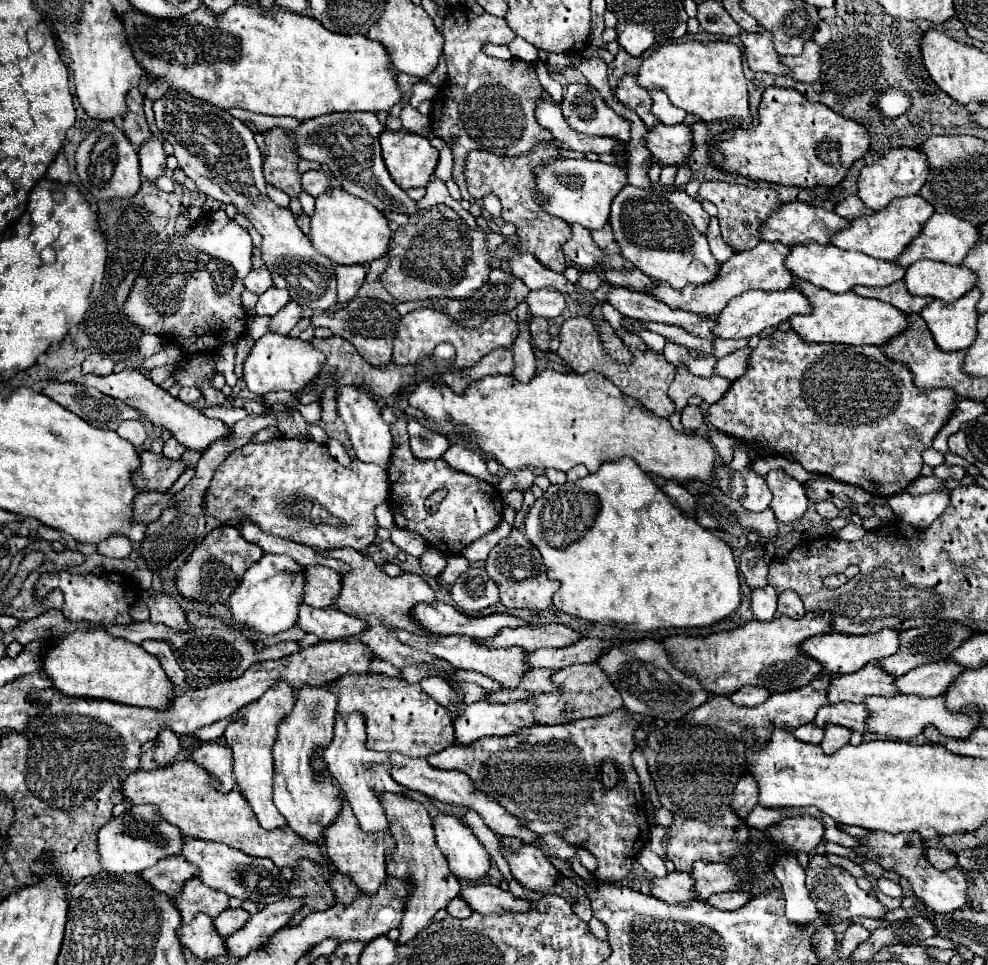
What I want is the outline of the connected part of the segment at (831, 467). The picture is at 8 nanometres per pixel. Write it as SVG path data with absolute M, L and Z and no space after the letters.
M776 331L770 337L760 339L758 347L752 349L750 357L748 357L748 369L746 373L736 379L730 389L726 391L726 395L716 401L714 405L710 405L708 409L708 421L712 427L716 427L718 431L740 439L746 445L758 443L764 455L772 455L778 453L782 457L788 457L796 463L800 463L806 471L816 473L816 475L826 475L832 477L834 481L842 481L848 485L856 485L862 487L864 491L878 495L878 497L892 497L898 495L902 491L906 491L906 487L920 475L922 469L922 451L932 447L932 439L934 435L942 429L944 421L948 421L948 415L954 409L954 393L950 393L950 389L914 389L914 381L910 377L908 369L902 369L902 365L894 365L894 361L886 361L886 357L882 357L882 351L874 345L832 345L832 343L822 343L822 345L806 345L794 331Z

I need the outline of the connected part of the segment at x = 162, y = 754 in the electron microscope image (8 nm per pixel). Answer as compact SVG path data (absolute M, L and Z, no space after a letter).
M162 731L158 737L158 745L154 751L154 761L160 767L166 767L170 763L174 763L176 755L180 753L180 741L172 731Z

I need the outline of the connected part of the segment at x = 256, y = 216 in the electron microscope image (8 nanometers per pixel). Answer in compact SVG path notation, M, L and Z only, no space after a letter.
M172 89L170 99L162 97L154 101L154 119L166 141L174 145L180 169L196 183L198 191L224 205L234 205L262 235L260 257L272 273L274 287L288 289L292 301L298 301L304 309L326 311L336 305L332 261L312 247L310 239L298 229L292 211L278 207L266 195L262 157L254 133L228 111L178 89Z

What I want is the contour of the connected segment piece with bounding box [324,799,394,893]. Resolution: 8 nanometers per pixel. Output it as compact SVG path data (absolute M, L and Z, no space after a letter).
M342 799L342 807L340 807L336 821L332 821L328 825L328 829L324 829L324 847L326 847L330 861L336 865L338 871L342 871L344 875L350 875L352 881L356 883L356 887L366 893L376 893L378 887L382 885L382 881L386 879L384 863L386 863L388 851L392 851L392 845L394 845L394 839L388 831L364 833L362 829L358 829L358 821L356 821L350 805L346 803L346 799Z

